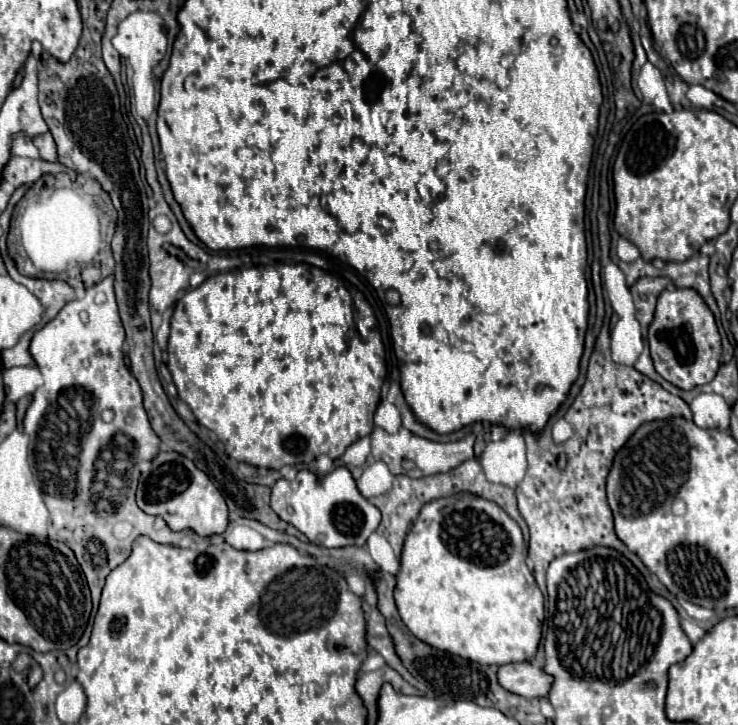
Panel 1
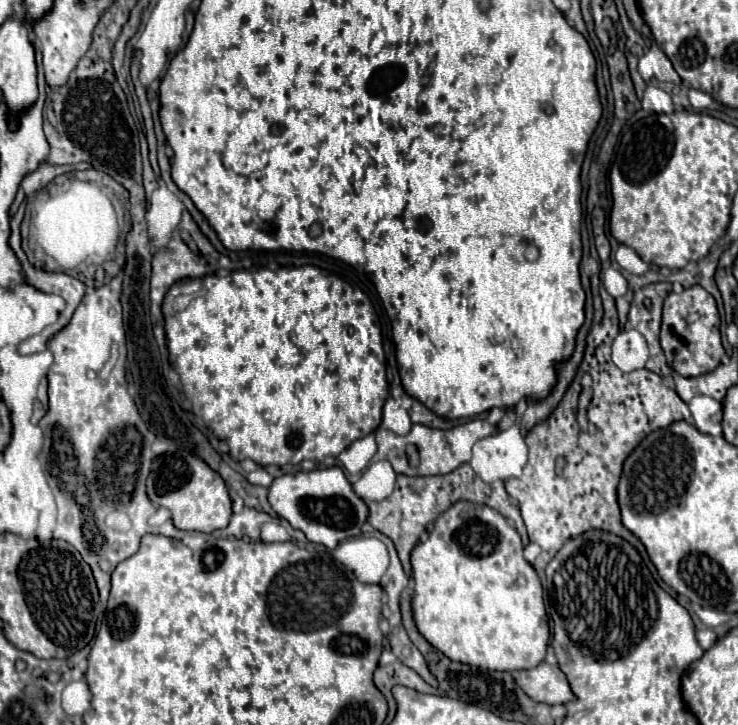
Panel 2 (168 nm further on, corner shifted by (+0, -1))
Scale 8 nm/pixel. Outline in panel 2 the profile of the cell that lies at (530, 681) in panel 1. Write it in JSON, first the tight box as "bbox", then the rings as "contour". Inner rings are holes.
{"bbox":[515,662,575,704],"contour":[[[541,662],[539,666],[531,670],[515,672],[515,682],[523,688],[523,692],[545,704],[567,704],[575,700],[567,676],[561,672],[559,666],[549,666],[547,662]]]}

